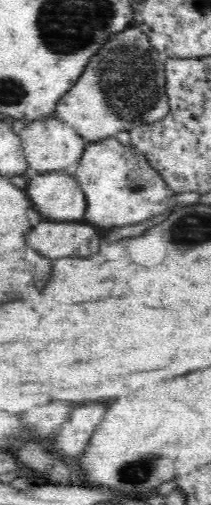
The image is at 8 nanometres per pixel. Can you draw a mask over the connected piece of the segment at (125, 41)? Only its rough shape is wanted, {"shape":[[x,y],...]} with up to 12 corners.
{"shape":[[109,34],[53,116],[86,143],[169,112],[167,59]]}

